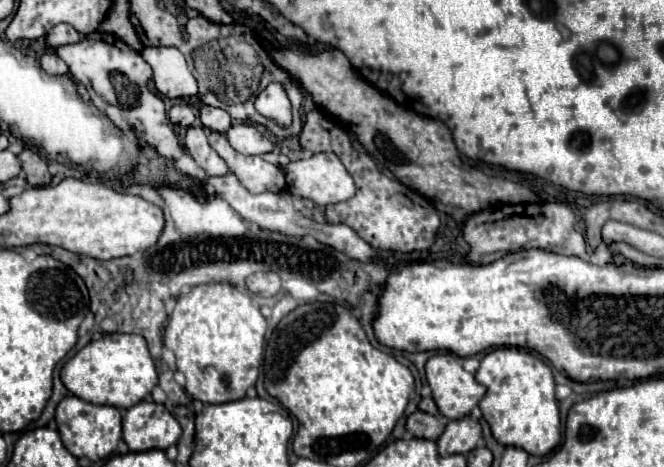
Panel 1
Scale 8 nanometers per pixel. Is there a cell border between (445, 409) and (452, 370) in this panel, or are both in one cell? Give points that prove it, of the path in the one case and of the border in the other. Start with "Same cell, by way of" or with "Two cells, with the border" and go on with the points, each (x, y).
Same cell, by way of (448, 398)

